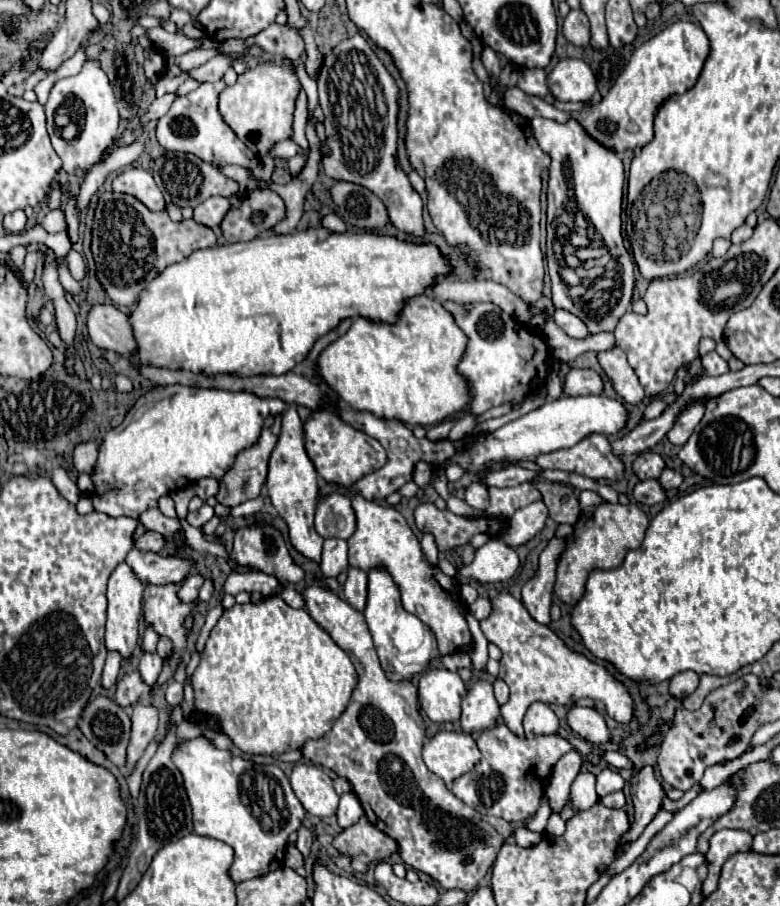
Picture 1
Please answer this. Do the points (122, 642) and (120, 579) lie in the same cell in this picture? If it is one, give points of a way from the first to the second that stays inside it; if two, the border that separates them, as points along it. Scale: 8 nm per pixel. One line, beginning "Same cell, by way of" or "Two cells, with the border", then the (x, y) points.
Same cell, by way of (121, 641), (119, 615)

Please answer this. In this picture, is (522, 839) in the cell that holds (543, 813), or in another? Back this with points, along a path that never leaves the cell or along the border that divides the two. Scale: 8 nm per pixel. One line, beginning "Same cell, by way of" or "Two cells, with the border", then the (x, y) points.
Two cells, with the border (525, 825), (529, 830), (532, 830), (533, 832), (543, 832)

